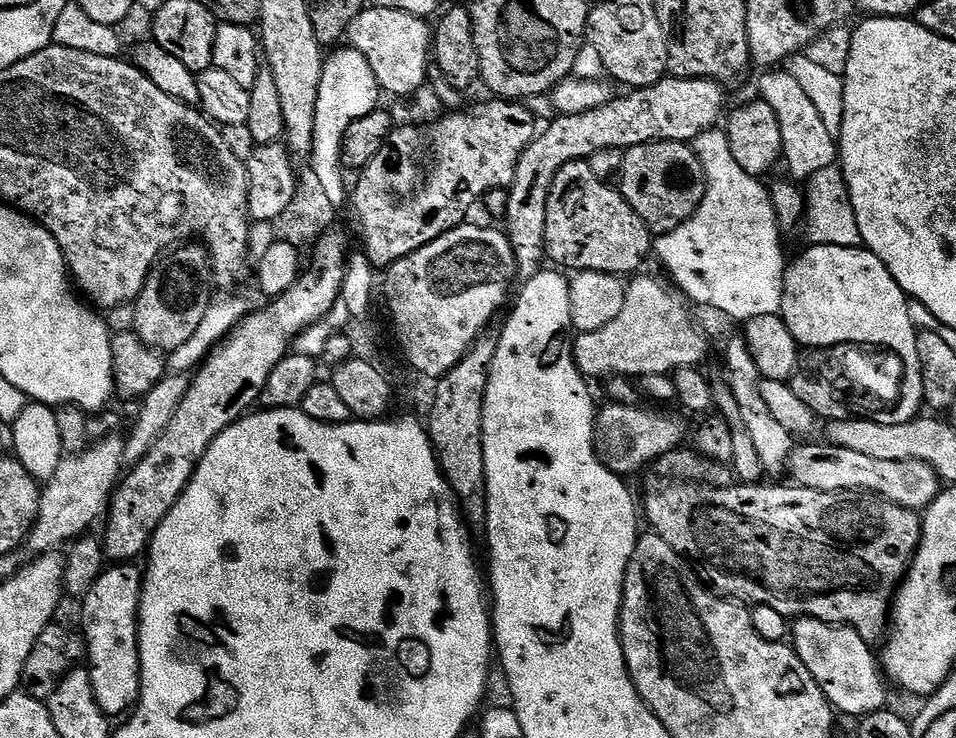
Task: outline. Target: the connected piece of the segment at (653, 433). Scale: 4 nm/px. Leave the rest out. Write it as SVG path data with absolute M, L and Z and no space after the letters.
M605 403L596 413L596 453L611 472L628 478L639 468L655 465L660 457L681 447L684 440L684 424L670 413L651 412L645 406Z

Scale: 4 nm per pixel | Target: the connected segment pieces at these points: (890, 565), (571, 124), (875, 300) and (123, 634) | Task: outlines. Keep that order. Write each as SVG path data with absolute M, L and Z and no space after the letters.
M664 482L660 489L652 488L642 500L642 512L648 515L652 523L651 531L660 536L666 546L670 546L680 556L692 565L697 576L704 581L709 589L715 590L719 595L735 600L745 606L765 604L778 614L789 618L809 616L818 618L827 624L846 624L849 628L858 630L862 638L869 642L876 642L885 635L886 625L890 620L890 609L896 598L896 590L908 574L908 566L916 554L916 547L920 544L922 531L922 516L917 509L903 508L872 492L823 492L810 490L799 486L788 488L764 488L763 483L741 484L735 486L705 486L699 482Z
M665 78L659 80L649 88L637 88L625 91L625 96L617 95L606 106L598 106L594 110L586 110L583 114L557 115L556 121L548 129L541 131L533 140L532 145L522 154L518 162L518 170L514 174L514 182L507 189L508 209L506 220L506 235L510 246L514 250L516 259L516 275L521 281L534 278L542 271L546 253L546 206L548 195L552 189L554 178L566 166L575 160L588 160L596 157L599 152L607 148L623 148L625 150L634 146L642 146L646 142L655 140L669 140L670 142L693 142L704 131L715 129L725 115L724 108L725 85L718 80L681 80L679 78Z
M812 244L806 247L804 253L794 259L787 265L785 270L785 290L782 294L782 304L780 317L786 322L786 326L790 330L790 334L794 334L797 345L803 346L808 350L827 350L830 346L838 346L838 342L851 342L851 340L872 340L874 344L892 344L892 348L896 348L896 352L900 352L900 356L904 356L904 364L908 364L908 385L904 388L904 404L900 404L900 412L890 414L886 417L889 424L901 424L902 422L910 422L921 415L922 405L924 404L924 387L922 386L922 366L918 362L918 342L916 341L917 328L911 324L909 311L909 297L905 296L904 291L898 286L898 282L894 282L894 278L890 274L890 270L886 270L886 266L876 257L873 252L861 246L857 248L847 248L846 246L836 245L820 245Z
M116 562L105 567L82 596L86 667L94 686L94 698L109 718L131 713L140 702L140 595L144 592L144 572L136 569L136 566L132 562Z

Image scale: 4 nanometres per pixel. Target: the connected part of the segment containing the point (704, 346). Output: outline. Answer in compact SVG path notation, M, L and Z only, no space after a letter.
M640 274L633 284L625 287L626 302L622 306L622 314L614 318L602 330L579 333L571 345L572 356L576 360L578 370L586 378L604 376L603 378L641 378L646 375L669 375L677 368L695 368L703 365L704 355L708 352L708 340L700 333L696 320L692 317L689 301L683 292L671 283L663 284L652 276Z

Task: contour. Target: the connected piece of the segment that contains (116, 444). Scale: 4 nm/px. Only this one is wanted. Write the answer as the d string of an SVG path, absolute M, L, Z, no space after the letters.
M105 435L76 456L65 455L54 470L54 478L43 485L40 493L40 512L36 525L28 533L26 548L32 554L43 554L63 549L63 544L83 537L96 519L105 515L113 492L122 479L125 437Z

